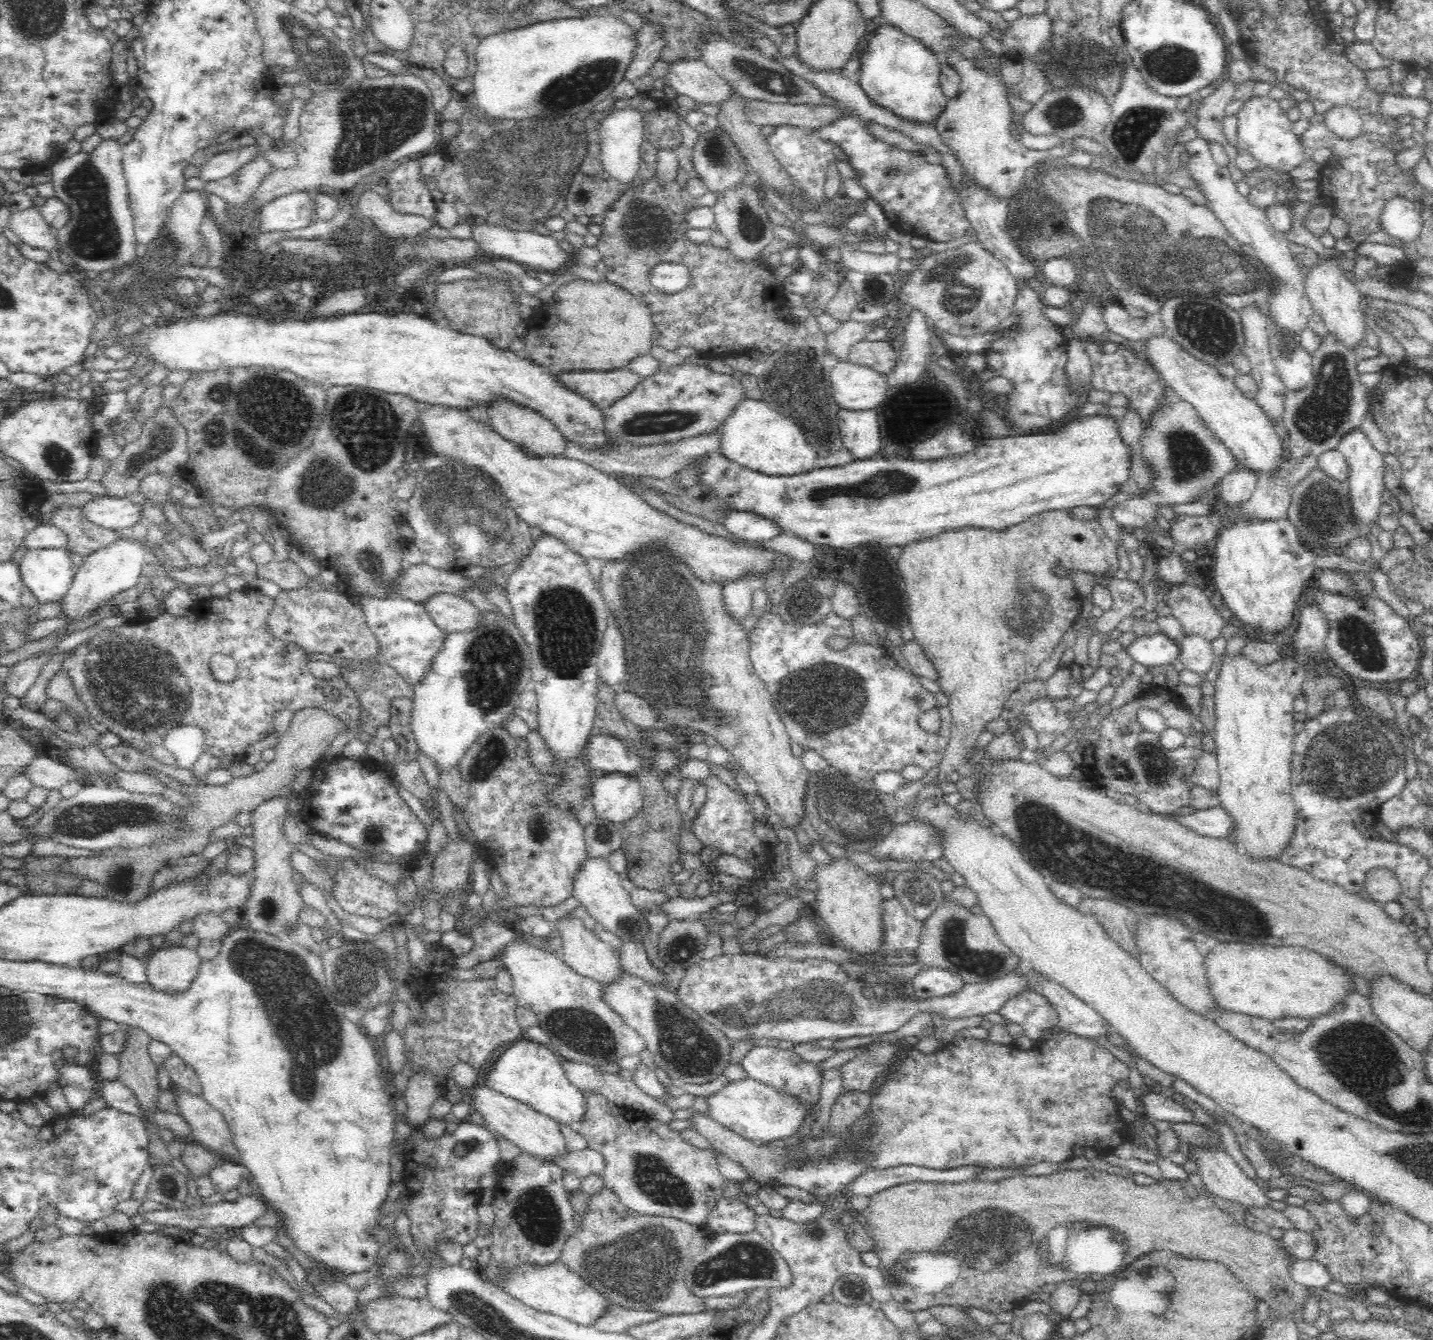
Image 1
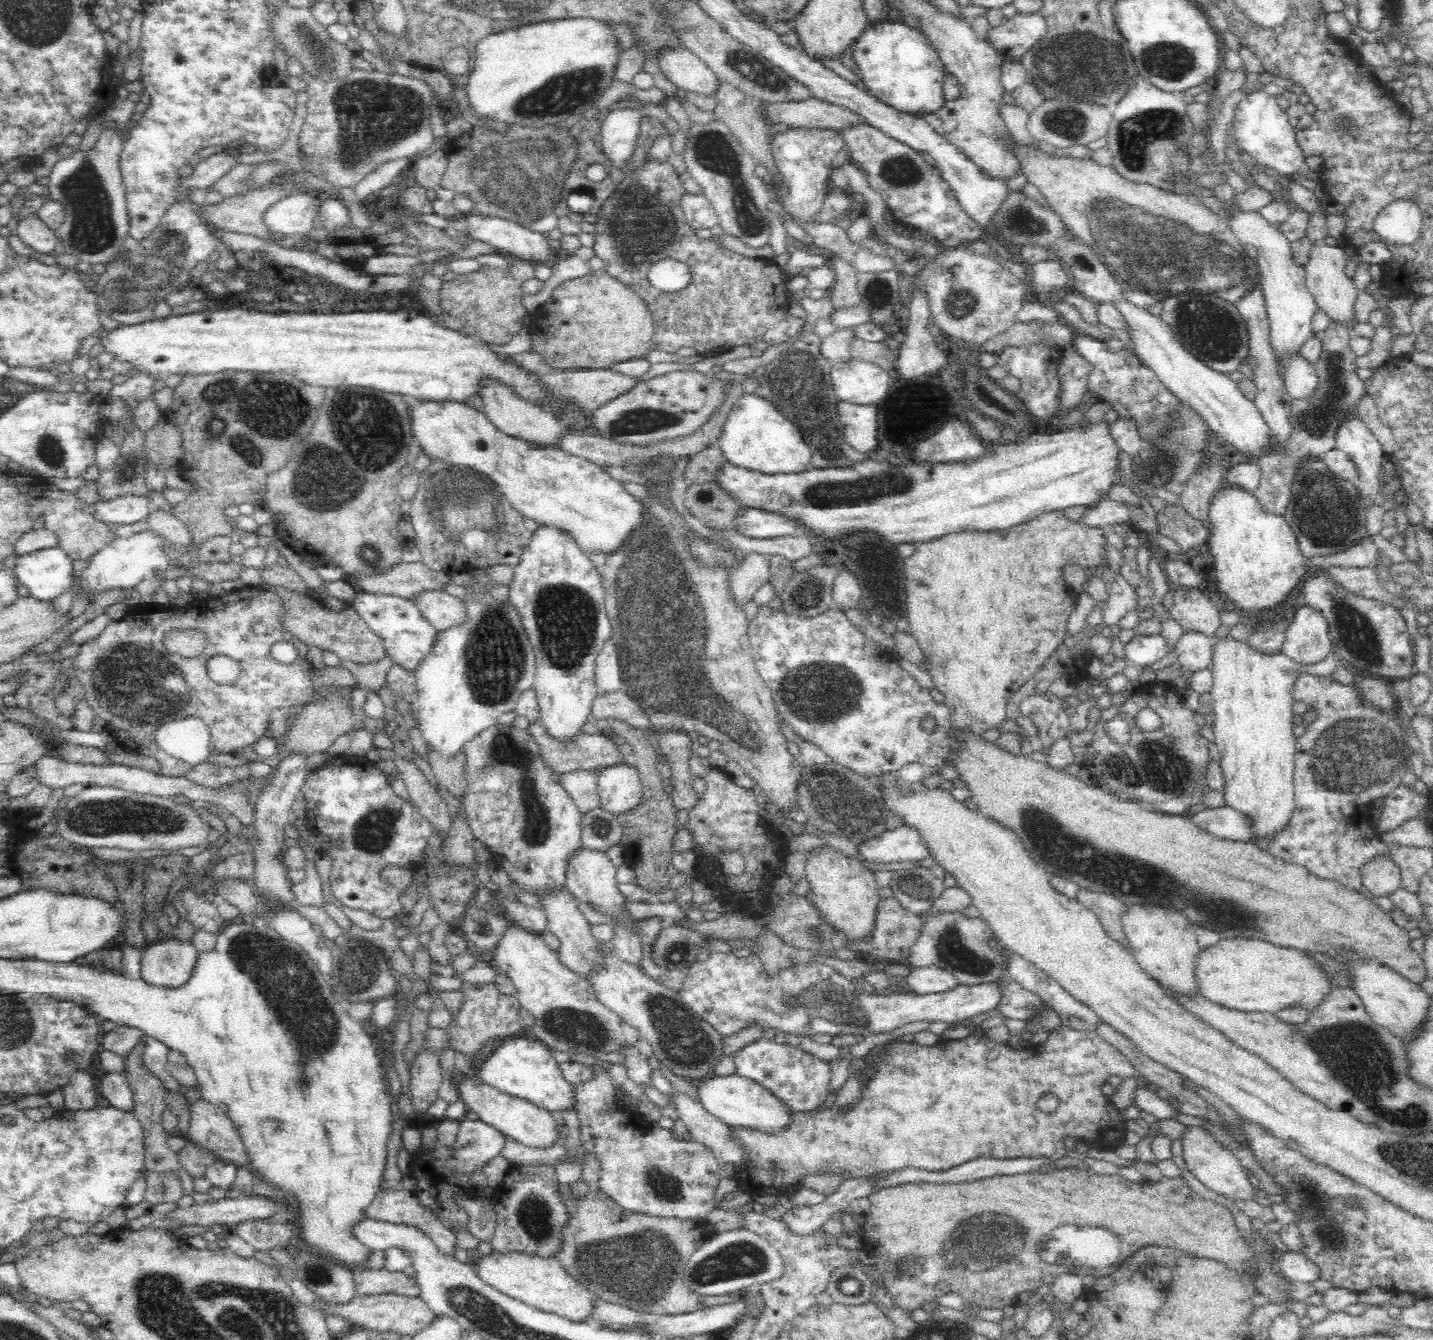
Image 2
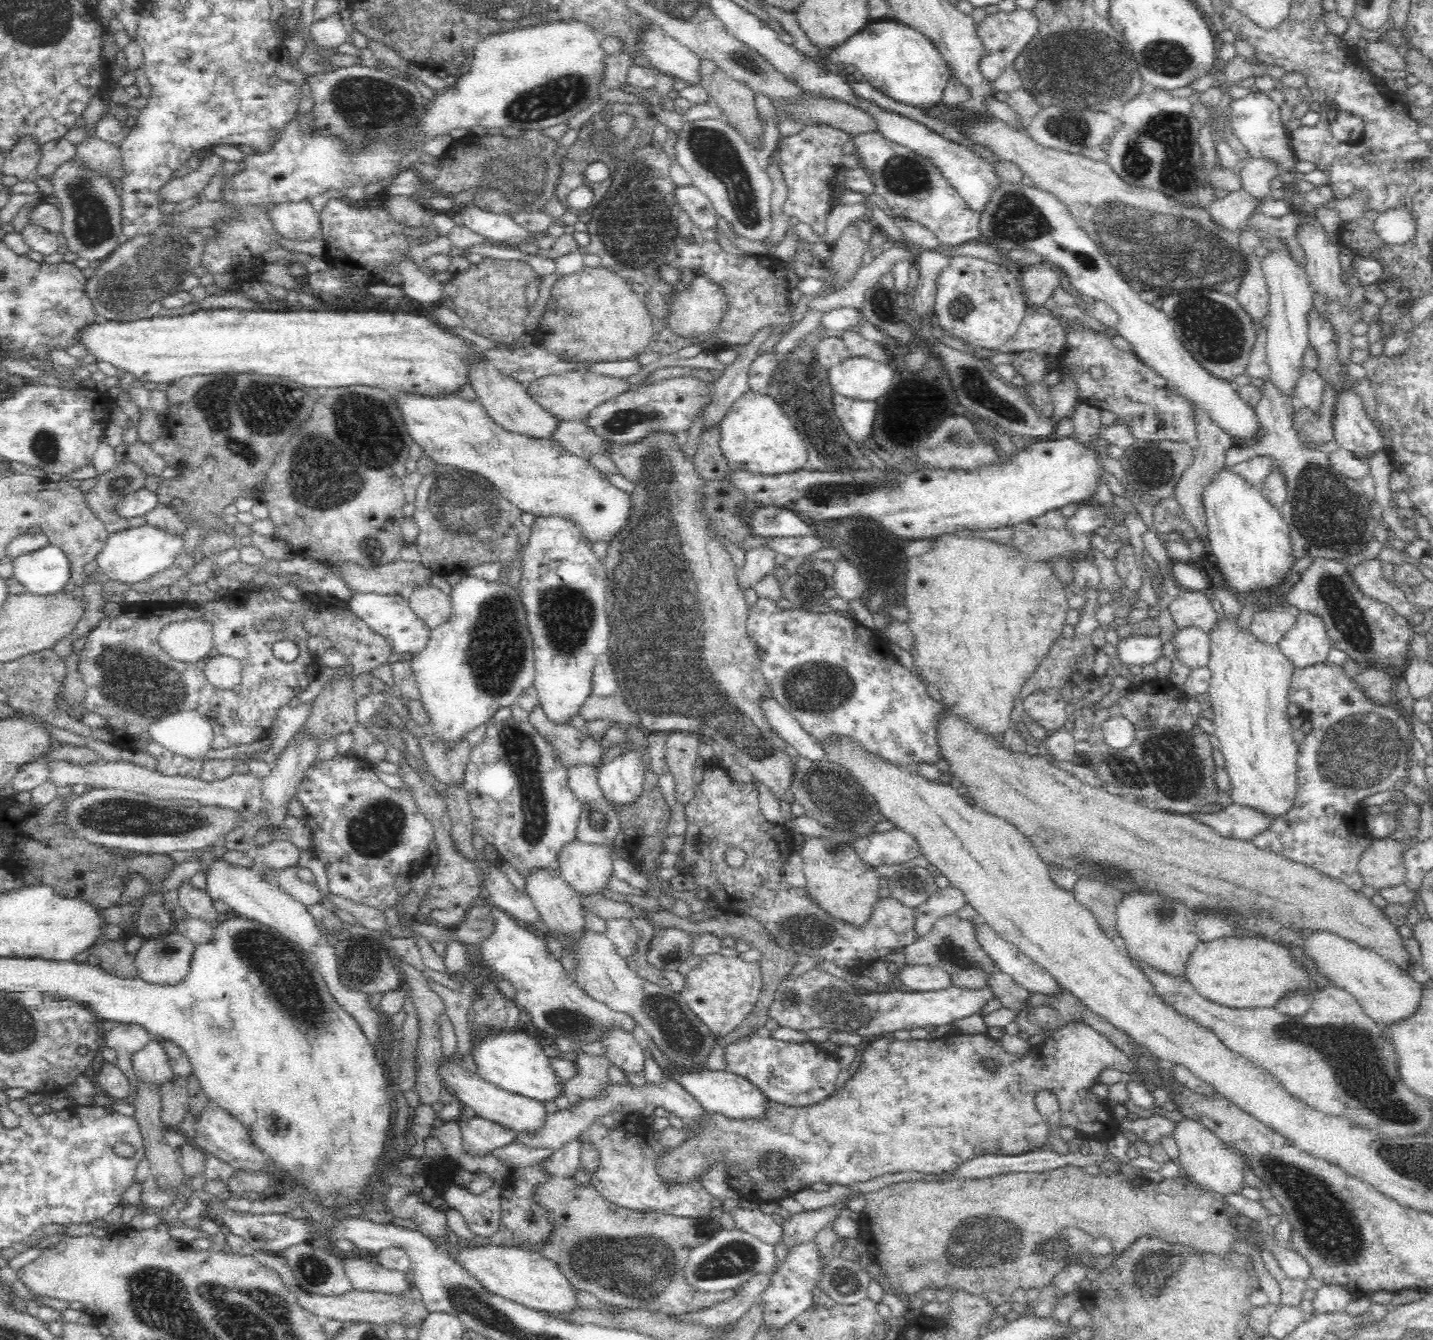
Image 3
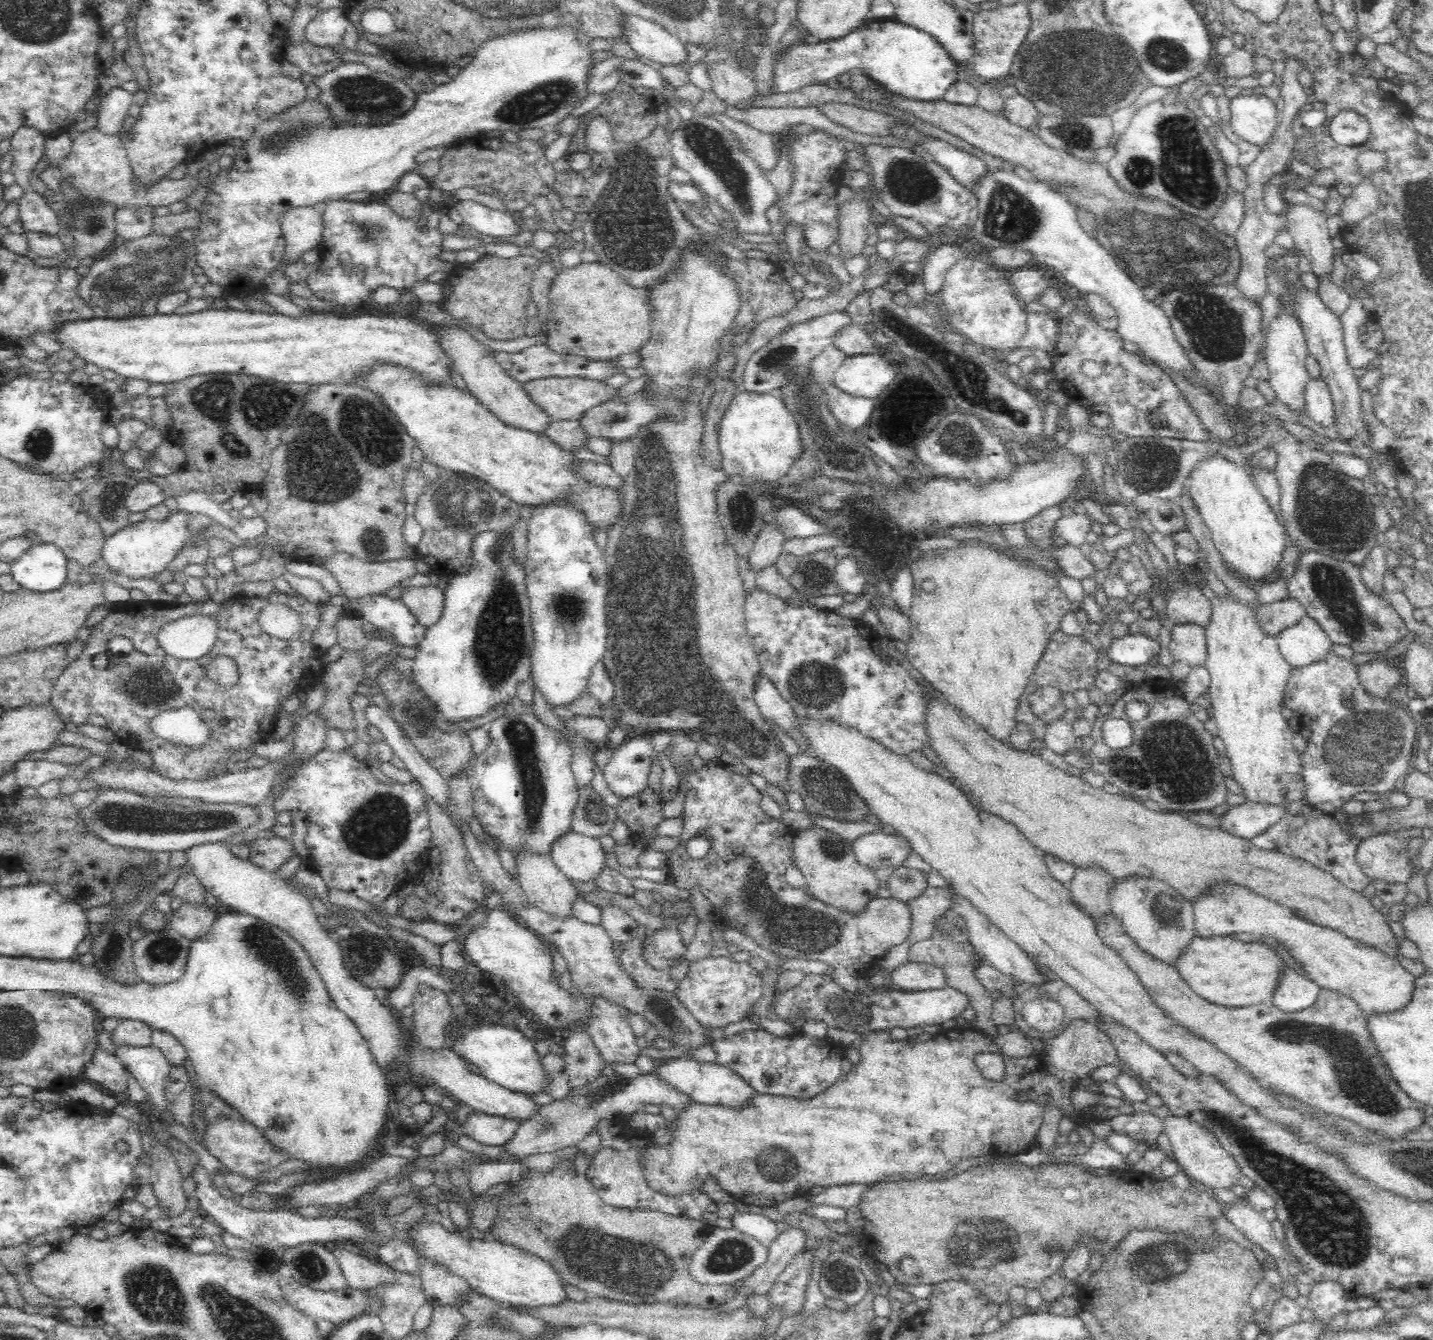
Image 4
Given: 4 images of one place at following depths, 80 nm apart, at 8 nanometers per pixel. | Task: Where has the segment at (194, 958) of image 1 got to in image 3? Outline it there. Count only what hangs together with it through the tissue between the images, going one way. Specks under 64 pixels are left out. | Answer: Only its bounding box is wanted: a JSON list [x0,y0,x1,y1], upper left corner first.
[134,931,194,986]

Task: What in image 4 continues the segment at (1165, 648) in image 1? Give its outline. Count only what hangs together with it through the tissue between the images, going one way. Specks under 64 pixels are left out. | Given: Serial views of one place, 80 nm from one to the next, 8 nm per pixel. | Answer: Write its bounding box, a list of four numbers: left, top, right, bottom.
[1105,632,1160,667]

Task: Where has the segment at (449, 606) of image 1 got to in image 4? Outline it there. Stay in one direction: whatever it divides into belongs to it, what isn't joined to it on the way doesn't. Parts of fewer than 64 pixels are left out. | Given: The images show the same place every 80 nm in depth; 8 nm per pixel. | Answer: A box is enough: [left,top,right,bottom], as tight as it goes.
[402,584,446,627]

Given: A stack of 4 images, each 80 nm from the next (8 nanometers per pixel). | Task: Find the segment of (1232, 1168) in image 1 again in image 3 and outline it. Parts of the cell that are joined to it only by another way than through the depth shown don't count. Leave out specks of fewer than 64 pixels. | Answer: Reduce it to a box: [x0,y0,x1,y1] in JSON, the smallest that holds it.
[1174,1119,1244,1196]

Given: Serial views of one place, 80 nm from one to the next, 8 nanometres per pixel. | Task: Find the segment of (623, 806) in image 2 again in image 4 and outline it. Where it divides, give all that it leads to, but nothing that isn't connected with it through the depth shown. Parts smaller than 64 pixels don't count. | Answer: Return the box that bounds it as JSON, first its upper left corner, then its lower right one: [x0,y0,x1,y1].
[600,733,654,801]

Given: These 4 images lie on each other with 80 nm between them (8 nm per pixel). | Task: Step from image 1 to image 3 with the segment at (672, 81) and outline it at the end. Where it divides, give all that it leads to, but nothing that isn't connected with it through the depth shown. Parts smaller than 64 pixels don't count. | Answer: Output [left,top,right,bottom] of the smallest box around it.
[642,26,702,88]

